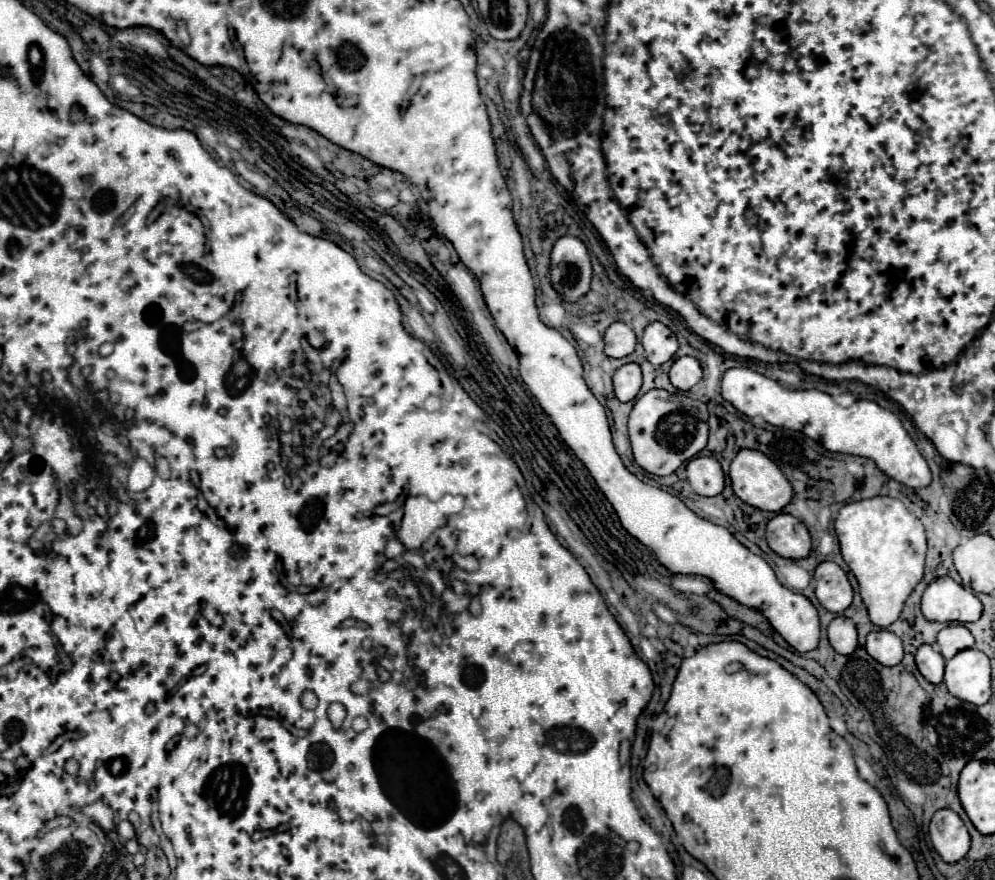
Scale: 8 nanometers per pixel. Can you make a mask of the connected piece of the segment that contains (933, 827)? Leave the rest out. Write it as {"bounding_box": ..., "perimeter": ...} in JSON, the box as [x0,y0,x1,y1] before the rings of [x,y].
{"bounding_box":[930,809,970,863],"perimeter":[[[940,809],[930,821],[930,839],[946,863],[960,861],[970,849],[970,833],[952,809]]]}

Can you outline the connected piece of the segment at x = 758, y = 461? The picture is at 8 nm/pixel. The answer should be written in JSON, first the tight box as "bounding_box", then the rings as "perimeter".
{"bounding_box":[730,449,792,513],"perimeter":[[[742,449],[734,457],[734,461],[730,465],[730,479],[732,479],[734,493],[744,503],[748,503],[748,505],[752,505],[756,509],[778,513],[792,501],[792,485],[790,485],[790,481],[784,477],[784,473],[778,469],[778,465],[760,451]]]}

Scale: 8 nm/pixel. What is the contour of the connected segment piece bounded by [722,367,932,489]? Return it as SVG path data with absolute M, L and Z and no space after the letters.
M734 367L728 369L722 377L722 397L732 403L740 413L748 417L762 417L766 423L774 427L784 427L792 431L802 431L810 439L822 443L828 451L860 455L876 461L876 465L892 479L912 487L928 487L932 481L932 471L926 459L920 455L916 443L910 439L900 419L880 407L874 401L856 401L852 407L840 407L828 393L818 389L792 391L784 389L780 383L748 369Z

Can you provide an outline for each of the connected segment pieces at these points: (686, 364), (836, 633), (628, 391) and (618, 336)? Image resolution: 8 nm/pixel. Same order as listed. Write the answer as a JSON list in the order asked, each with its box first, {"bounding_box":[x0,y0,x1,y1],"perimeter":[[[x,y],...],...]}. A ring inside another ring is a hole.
[{"bounding_box":[670,357,702,391],"perimeter":[[[678,357],[670,369],[670,381],[680,391],[690,391],[702,379],[702,367],[694,357]]]},{"bounding_box":[828,617,858,655],"perimeter":[[[836,617],[830,627],[828,627],[828,639],[830,645],[842,653],[842,655],[850,655],[854,653],[854,649],[858,647],[858,631],[854,621],[850,621],[848,617]]]},{"bounding_box":[614,363,642,401],"perimeter":[[[636,363],[622,365],[614,373],[614,393],[620,401],[632,401],[642,387],[642,371]]]},{"bounding_box":[604,323,636,357],"perimeter":[[[612,323],[608,327],[608,331],[604,333],[604,341],[606,341],[606,355],[608,357],[626,357],[634,351],[636,347],[636,335],[632,331],[632,327],[628,327],[626,323]]]}]

